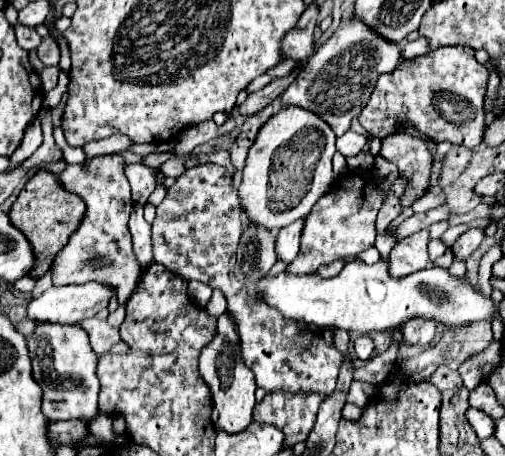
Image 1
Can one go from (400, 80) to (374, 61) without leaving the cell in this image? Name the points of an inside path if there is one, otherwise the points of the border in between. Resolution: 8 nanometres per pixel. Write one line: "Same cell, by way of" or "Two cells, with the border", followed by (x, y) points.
Two cells, with the border (357, 117), (366, 107), (368, 100), (370, 100), (378, 76), (384, 75), (386, 72), (395, 71), (403, 59)

